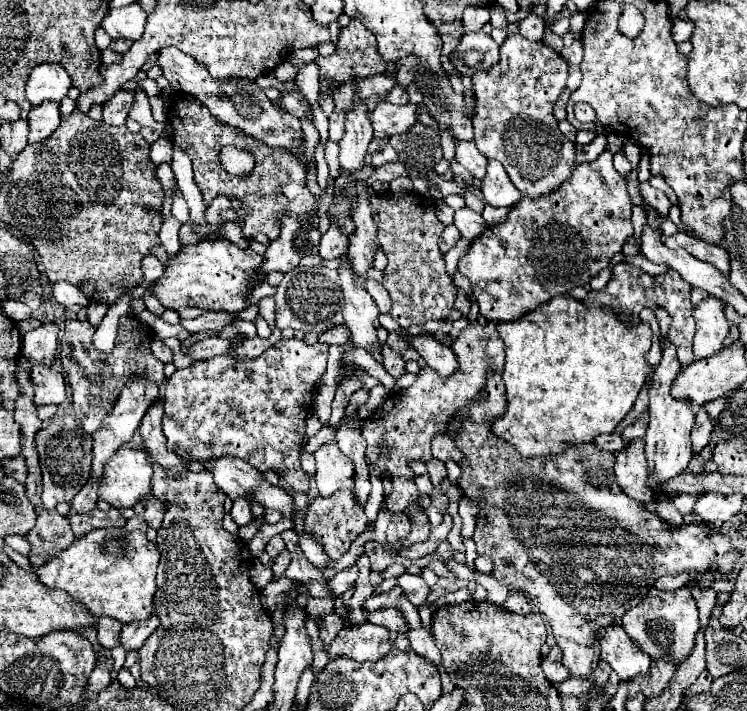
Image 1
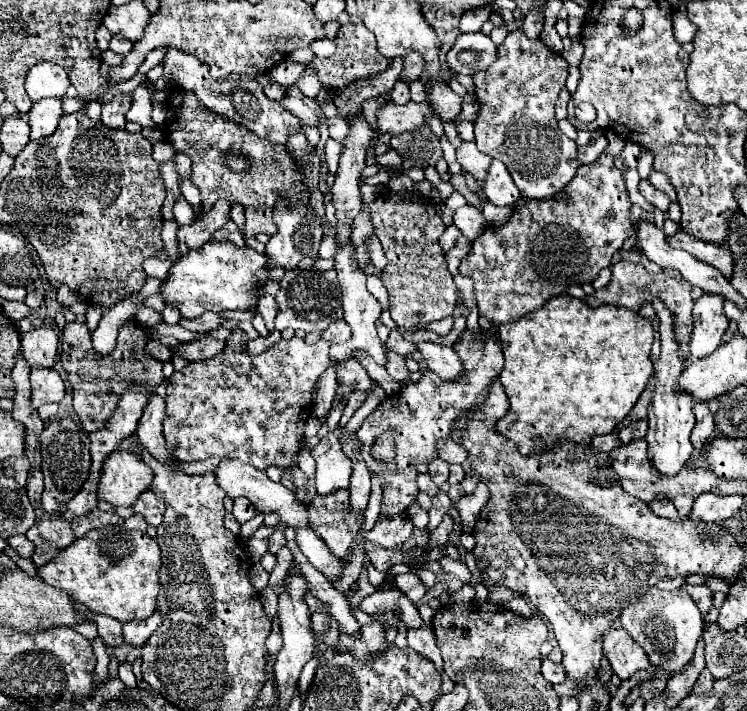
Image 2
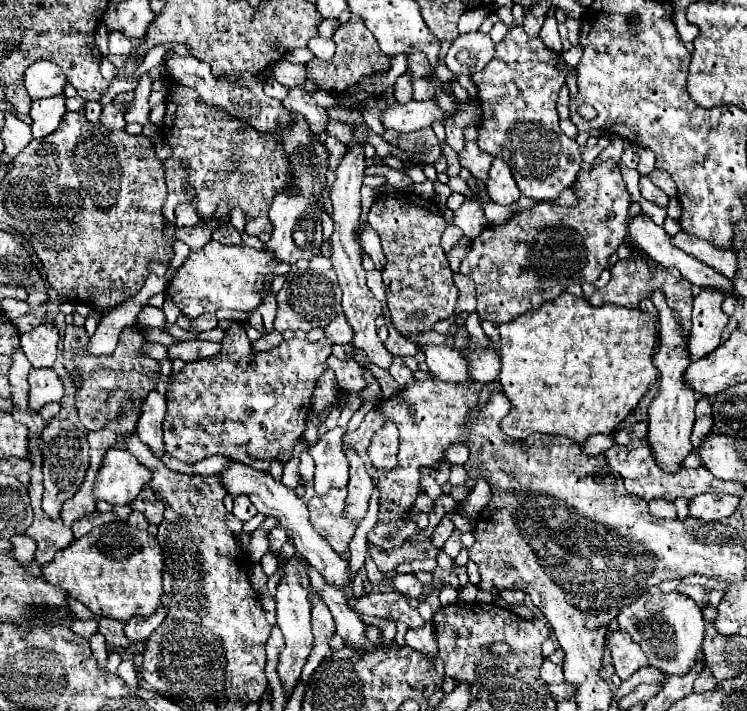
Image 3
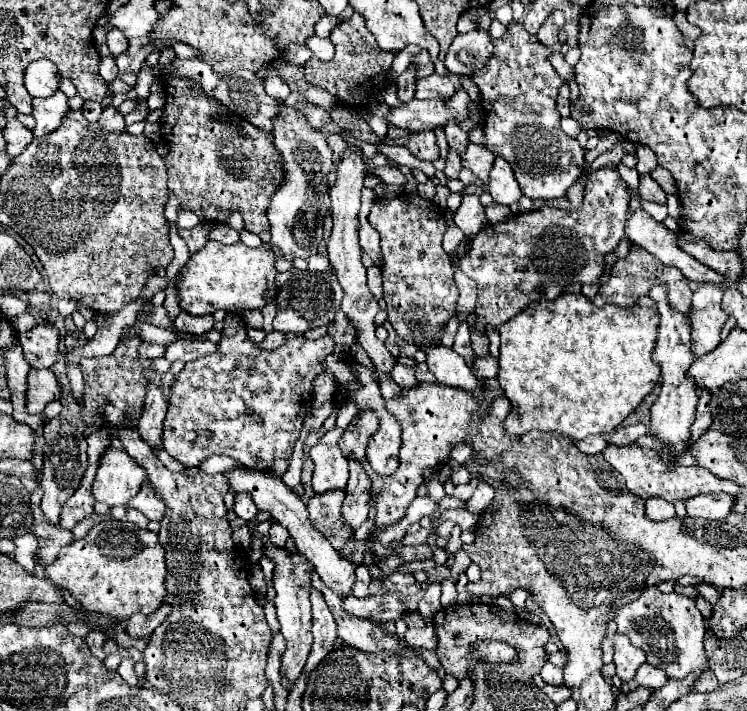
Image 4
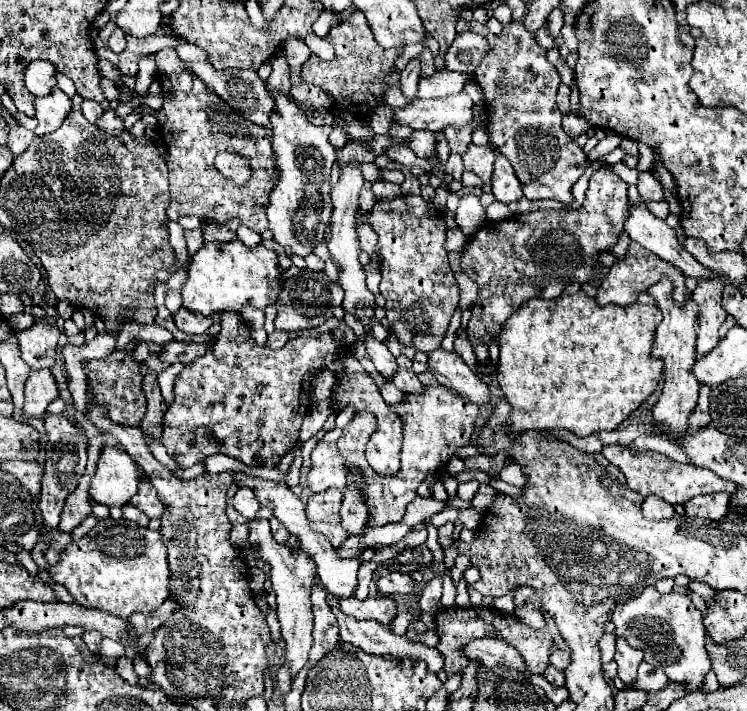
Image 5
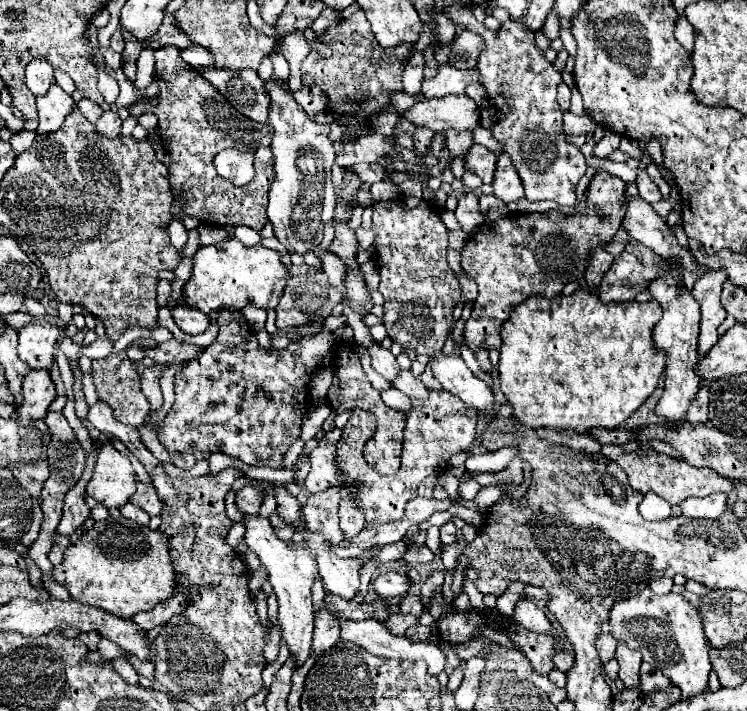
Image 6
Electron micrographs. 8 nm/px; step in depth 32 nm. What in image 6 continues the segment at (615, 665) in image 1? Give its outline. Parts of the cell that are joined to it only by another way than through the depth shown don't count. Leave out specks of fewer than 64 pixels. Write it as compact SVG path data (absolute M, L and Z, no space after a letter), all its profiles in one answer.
M618 642L616 648L616 660L620 664L620 680L624 682L626 688L640 690L640 664L642 664L642 654L638 650L630 650L626 644Z

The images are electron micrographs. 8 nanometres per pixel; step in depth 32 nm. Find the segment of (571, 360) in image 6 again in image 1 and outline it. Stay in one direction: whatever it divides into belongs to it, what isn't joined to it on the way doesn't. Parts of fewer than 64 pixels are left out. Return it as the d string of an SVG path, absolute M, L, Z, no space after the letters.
M556 296L548 304L528 312L516 324L500 322L498 334L506 346L502 380L506 386L506 412L492 422L492 432L508 440L522 456L558 454L568 444L592 442L598 434L610 434L634 406L638 392L652 374L646 354L652 344L652 330L646 322L638 326L620 318L612 308L588 310L572 296Z

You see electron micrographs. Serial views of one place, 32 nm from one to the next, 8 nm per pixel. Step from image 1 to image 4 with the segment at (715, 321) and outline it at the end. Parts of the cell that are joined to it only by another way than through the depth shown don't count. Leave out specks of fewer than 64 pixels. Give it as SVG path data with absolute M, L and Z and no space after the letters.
M702 284L692 296L692 326L694 326L694 356L700 358L712 352L720 344L720 328L724 326L728 314L720 308L724 288L720 284Z

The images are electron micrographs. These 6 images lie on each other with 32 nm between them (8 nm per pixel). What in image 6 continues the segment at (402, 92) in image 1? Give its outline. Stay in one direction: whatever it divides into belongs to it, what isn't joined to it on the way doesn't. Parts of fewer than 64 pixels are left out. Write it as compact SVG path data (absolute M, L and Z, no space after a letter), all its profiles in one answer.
M414 52L414 56L408 60L404 70L404 92L406 94L418 94L424 80L424 52Z

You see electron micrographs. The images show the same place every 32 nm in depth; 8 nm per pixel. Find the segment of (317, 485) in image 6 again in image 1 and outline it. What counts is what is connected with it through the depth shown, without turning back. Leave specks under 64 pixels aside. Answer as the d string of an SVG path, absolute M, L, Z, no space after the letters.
M336 442L324 444L314 452L316 458L316 484L322 496L328 496L342 488L352 488L354 464L340 452Z

